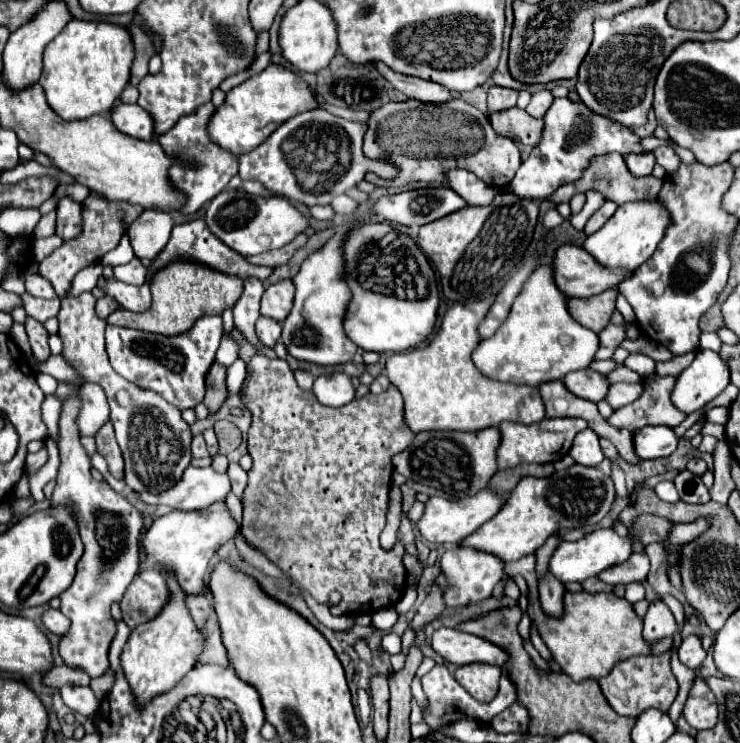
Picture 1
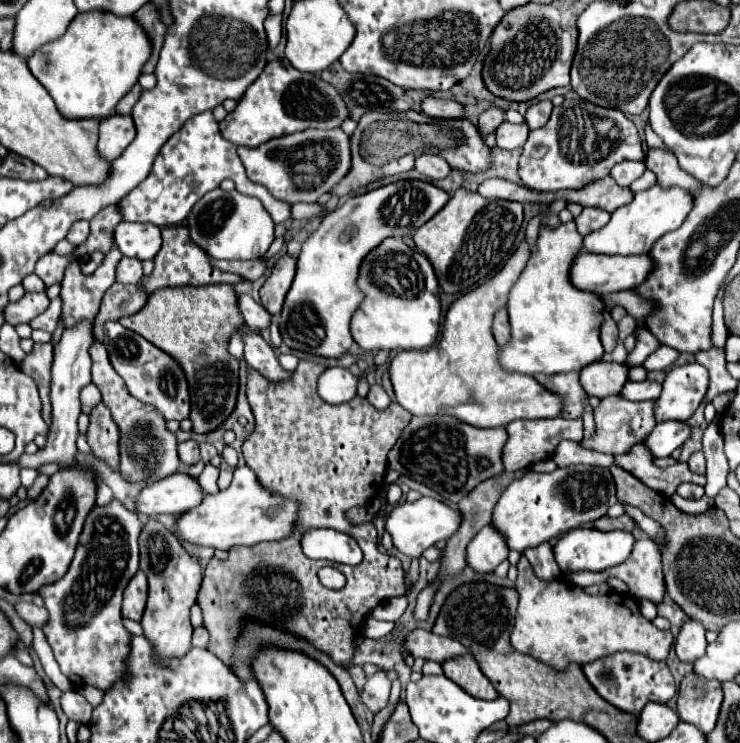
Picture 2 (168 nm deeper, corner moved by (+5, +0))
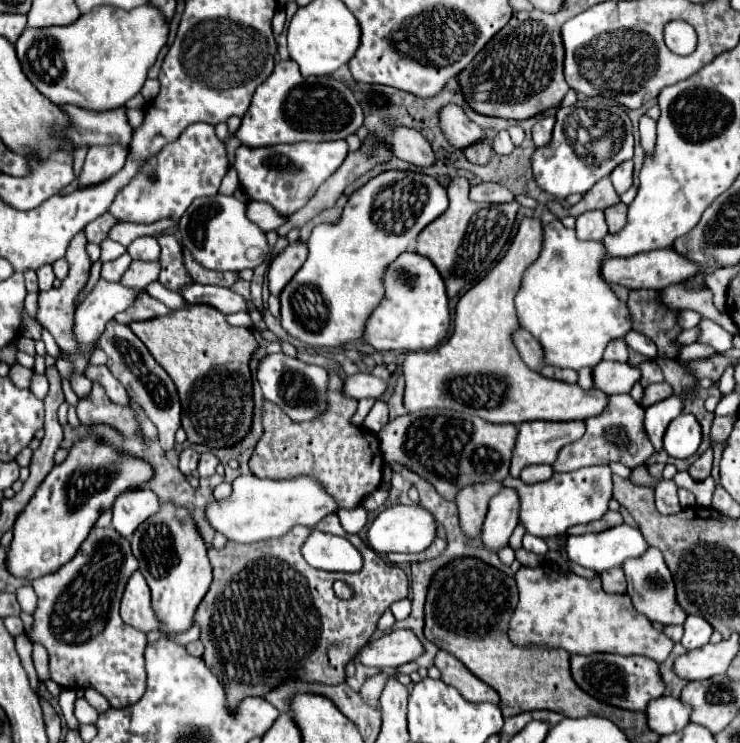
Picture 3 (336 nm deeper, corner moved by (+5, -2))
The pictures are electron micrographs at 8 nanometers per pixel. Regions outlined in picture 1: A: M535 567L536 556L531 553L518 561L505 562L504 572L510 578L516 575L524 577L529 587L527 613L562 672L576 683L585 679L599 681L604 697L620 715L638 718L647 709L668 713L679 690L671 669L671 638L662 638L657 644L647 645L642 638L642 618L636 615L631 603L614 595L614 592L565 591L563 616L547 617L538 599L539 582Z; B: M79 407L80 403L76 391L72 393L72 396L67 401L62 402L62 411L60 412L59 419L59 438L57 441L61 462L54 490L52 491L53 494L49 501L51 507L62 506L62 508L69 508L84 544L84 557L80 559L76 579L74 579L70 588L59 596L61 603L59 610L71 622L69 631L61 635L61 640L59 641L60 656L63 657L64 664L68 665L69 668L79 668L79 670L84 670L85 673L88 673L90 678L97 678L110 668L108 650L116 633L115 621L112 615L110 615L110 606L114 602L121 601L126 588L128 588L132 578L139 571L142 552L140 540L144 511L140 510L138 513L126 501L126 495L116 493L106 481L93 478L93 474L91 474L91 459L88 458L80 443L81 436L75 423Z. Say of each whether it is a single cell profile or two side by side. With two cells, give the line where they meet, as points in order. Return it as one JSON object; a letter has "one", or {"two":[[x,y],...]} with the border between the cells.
{"A":{"two":[[668,650],[629,656],[622,659],[605,676],[598,680]]},"B":"one"}

